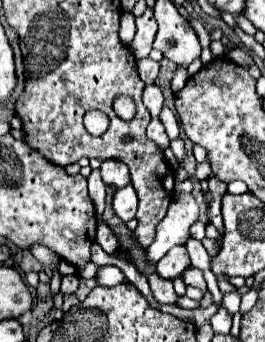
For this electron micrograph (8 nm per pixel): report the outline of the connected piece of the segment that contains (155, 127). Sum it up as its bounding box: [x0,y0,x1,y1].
[147,118,169,148]

